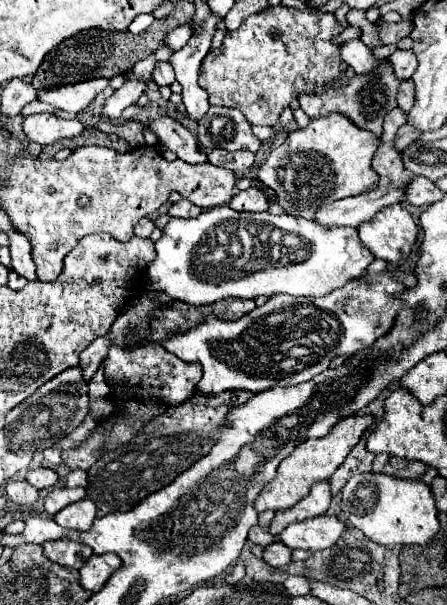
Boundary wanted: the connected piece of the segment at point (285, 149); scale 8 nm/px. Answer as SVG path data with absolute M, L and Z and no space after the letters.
M333 112L331 116L313 118L307 128L291 132L287 142L277 146L259 168L259 180L275 192L277 202L287 210L287 214L313 220L315 212L323 204L369 192L379 184L379 174L375 174L371 166L379 146L379 136L361 130L347 116Z

